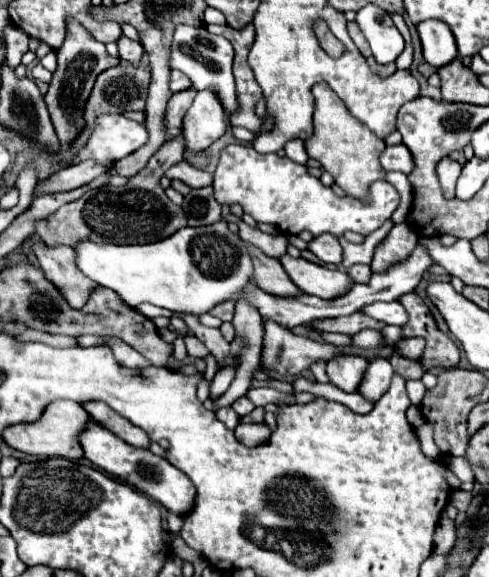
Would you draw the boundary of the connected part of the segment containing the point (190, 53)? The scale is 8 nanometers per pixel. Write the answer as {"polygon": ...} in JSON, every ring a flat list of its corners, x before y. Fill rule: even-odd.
{"polygon":[[178,26,174,32,170,46,170,70,184,72,192,80,196,90,212,90,218,96,226,116,238,112,240,108,232,76,232,58,234,58,232,44,226,38,210,34,206,28]]}

